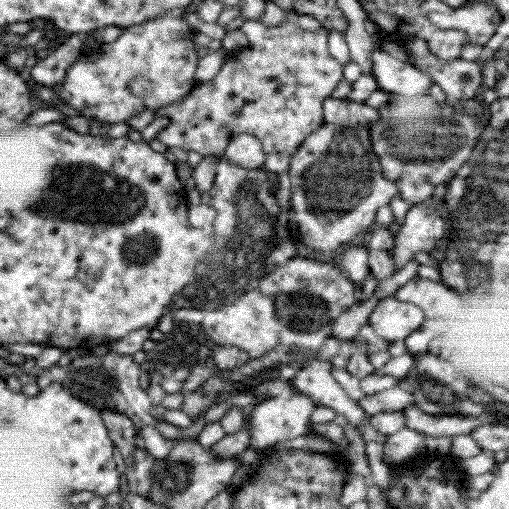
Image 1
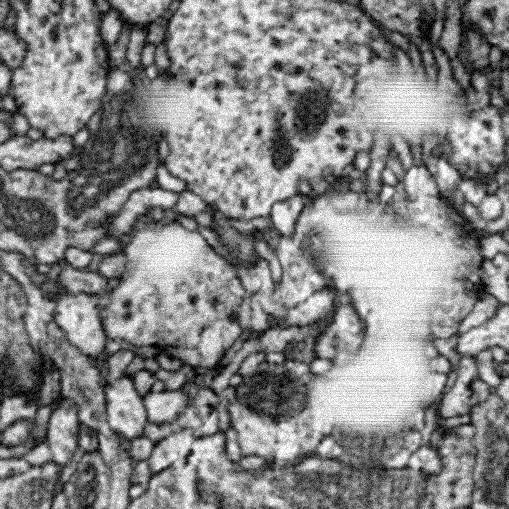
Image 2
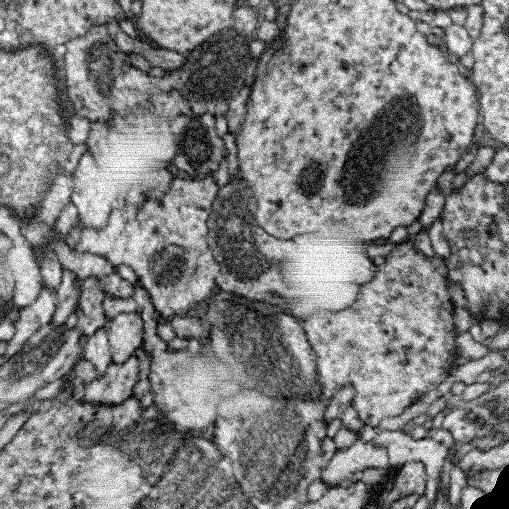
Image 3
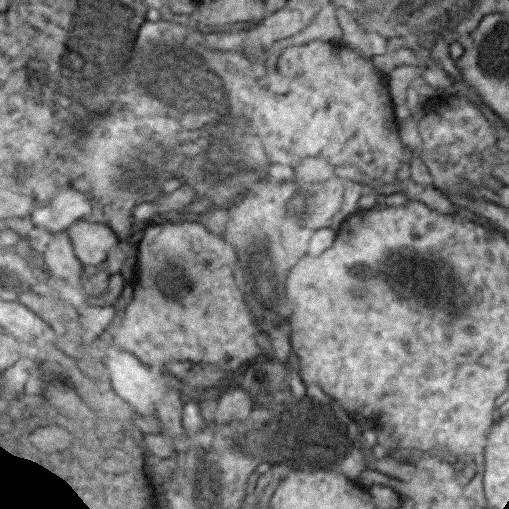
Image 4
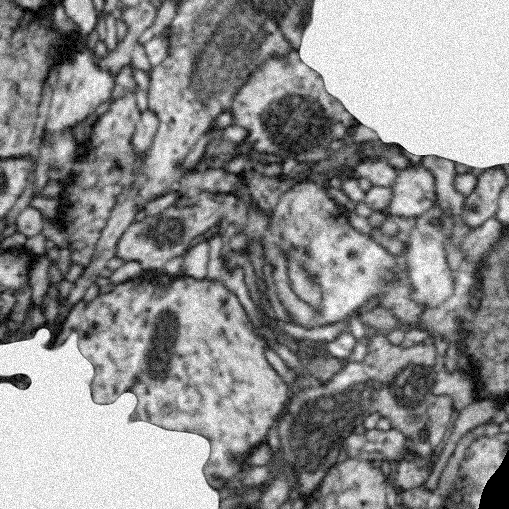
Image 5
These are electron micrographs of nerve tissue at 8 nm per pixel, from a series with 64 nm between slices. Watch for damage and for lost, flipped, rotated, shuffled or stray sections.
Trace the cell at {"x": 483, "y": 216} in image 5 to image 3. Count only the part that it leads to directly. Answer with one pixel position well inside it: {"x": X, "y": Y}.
{"x": 40, "y": 311}

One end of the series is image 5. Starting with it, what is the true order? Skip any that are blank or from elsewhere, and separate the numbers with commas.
5, 2, 4, 3, 1

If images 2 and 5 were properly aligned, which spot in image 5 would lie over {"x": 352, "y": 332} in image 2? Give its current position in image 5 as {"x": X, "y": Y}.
{"x": 208, "y": 146}

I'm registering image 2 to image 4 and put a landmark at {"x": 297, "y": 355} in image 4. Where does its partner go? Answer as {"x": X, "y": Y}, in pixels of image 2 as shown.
{"x": 186, "y": 183}

